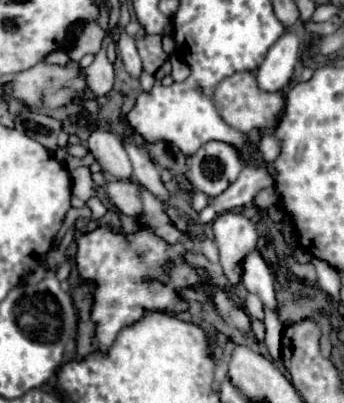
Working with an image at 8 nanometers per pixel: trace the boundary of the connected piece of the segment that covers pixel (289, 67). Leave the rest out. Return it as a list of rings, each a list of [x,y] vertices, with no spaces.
[[[284,33],[268,51],[264,63],[256,71],[256,81],[262,91],[284,91],[294,73],[300,53],[300,39],[294,33]]]

